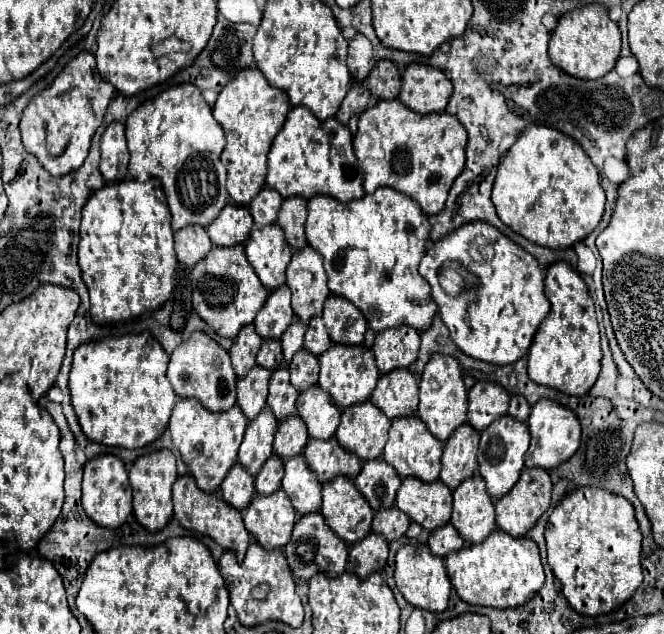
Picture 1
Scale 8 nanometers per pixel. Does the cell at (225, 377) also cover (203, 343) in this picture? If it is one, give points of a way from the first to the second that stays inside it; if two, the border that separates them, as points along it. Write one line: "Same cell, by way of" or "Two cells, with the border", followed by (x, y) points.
Same cell, by way of (227, 363)

